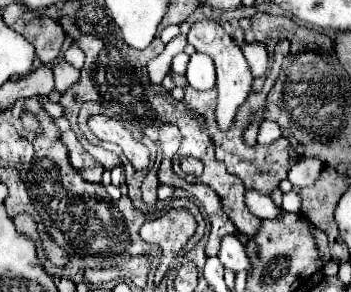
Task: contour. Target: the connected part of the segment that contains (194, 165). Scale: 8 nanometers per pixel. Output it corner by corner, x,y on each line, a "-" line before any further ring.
184,159
184,165
182,165
182,171
186,175
192,175
192,177
200,177
204,169
204,163
200,159

